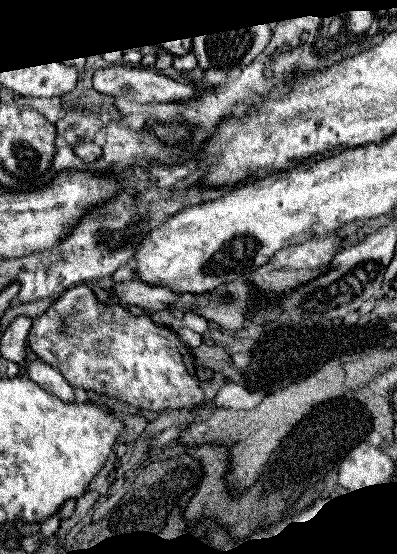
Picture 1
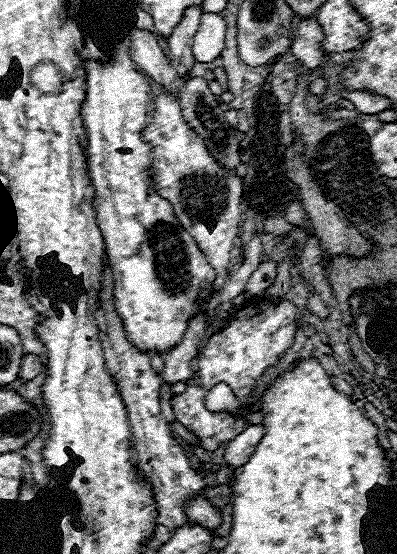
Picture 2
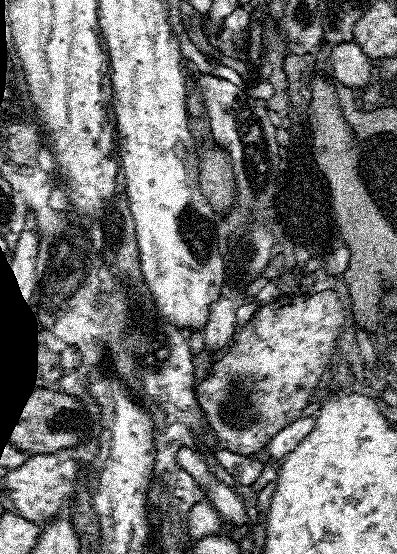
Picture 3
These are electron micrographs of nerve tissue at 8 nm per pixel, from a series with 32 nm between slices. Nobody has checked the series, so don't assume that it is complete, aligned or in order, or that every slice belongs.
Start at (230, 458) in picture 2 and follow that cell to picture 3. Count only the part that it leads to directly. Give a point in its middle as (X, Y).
(284, 442)

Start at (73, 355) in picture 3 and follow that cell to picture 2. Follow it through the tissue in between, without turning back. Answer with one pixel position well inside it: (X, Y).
(32, 366)

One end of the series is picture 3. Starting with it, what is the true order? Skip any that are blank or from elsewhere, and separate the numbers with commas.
3, 1, 2

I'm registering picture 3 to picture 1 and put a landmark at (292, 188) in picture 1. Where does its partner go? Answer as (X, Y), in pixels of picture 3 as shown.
(141, 166)

